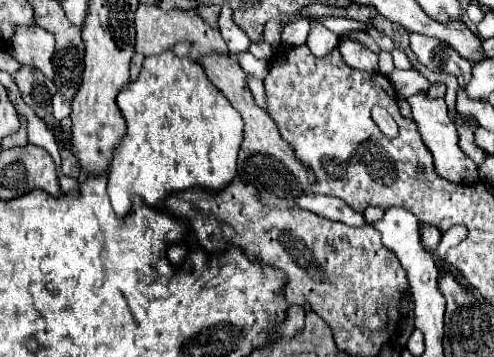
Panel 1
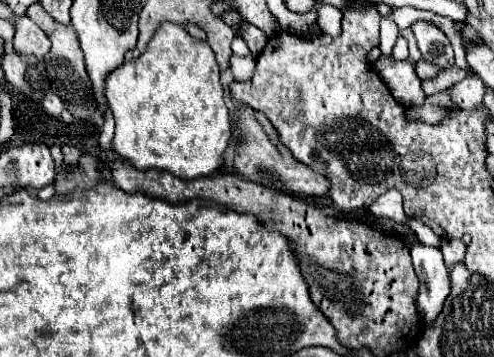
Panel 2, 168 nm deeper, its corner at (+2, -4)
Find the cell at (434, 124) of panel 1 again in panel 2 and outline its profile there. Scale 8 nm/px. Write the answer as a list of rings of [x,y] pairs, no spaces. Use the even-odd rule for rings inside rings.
[[[379,55],[375,71],[385,79],[393,97],[407,107],[419,107],[425,101],[421,81],[415,73],[415,65],[409,61],[397,61],[393,55]]]

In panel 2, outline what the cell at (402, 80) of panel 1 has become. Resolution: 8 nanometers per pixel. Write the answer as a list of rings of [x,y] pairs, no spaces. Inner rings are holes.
[[[421,59],[415,67],[417,67],[419,79],[431,79],[433,75],[437,75],[437,73],[441,71],[441,67],[437,67],[437,65],[433,65],[433,63],[423,63],[423,59]]]

